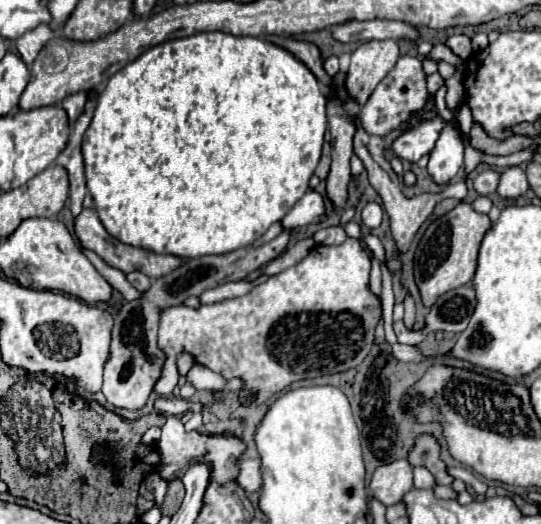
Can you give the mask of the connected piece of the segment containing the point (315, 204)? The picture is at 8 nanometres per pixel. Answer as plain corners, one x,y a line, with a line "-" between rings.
308,189
304,193
304,197
282,219
282,227
292,229
292,227
300,227
300,225
310,225
310,223
322,223
326,219
328,219
328,215
326,215
324,197
318,191

